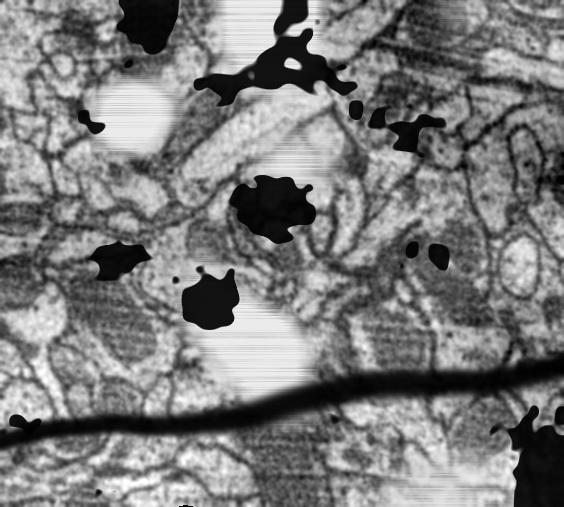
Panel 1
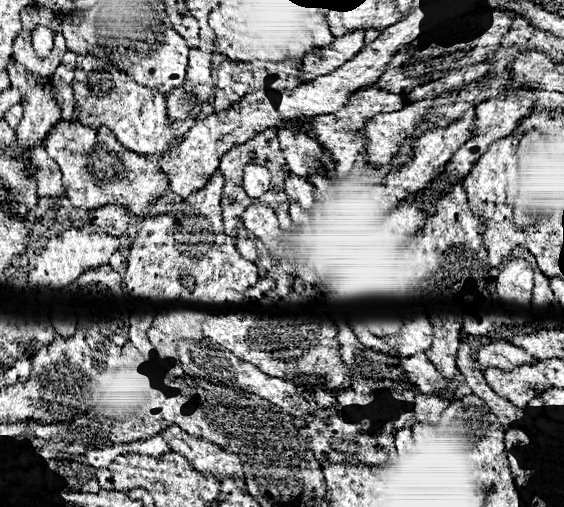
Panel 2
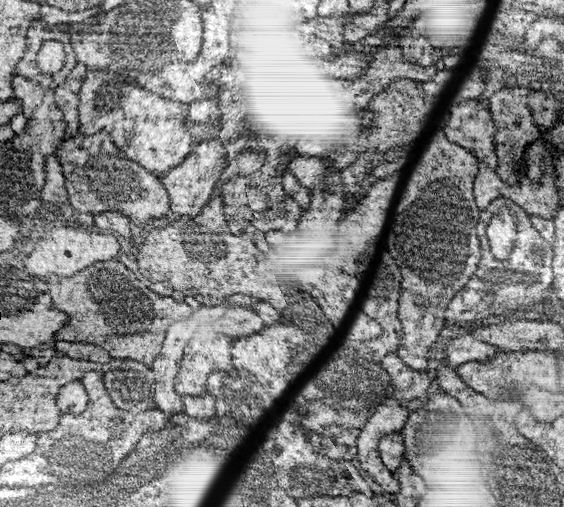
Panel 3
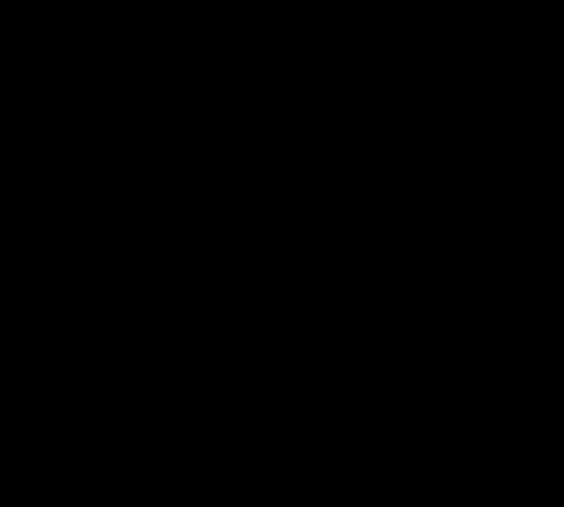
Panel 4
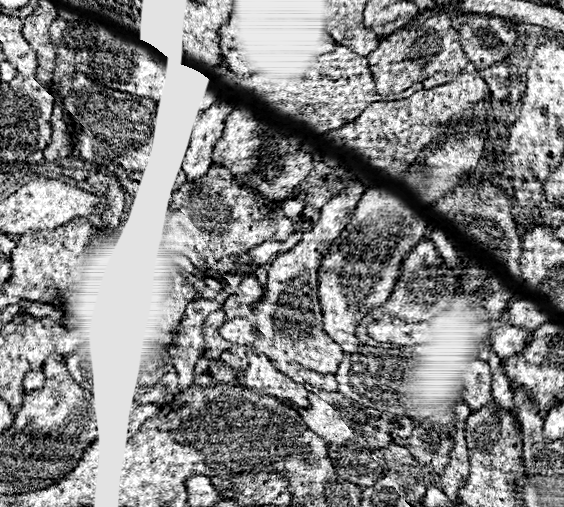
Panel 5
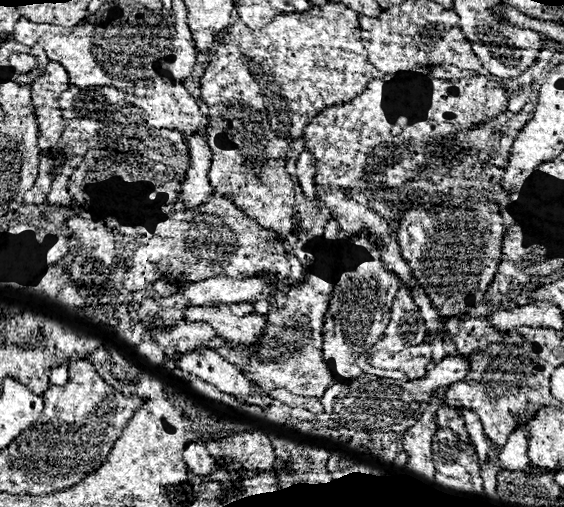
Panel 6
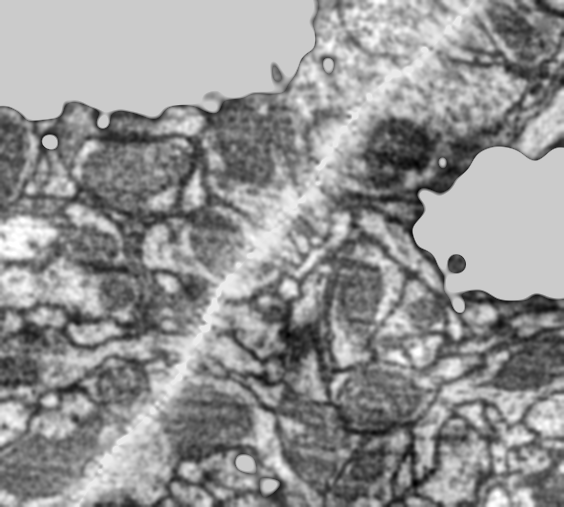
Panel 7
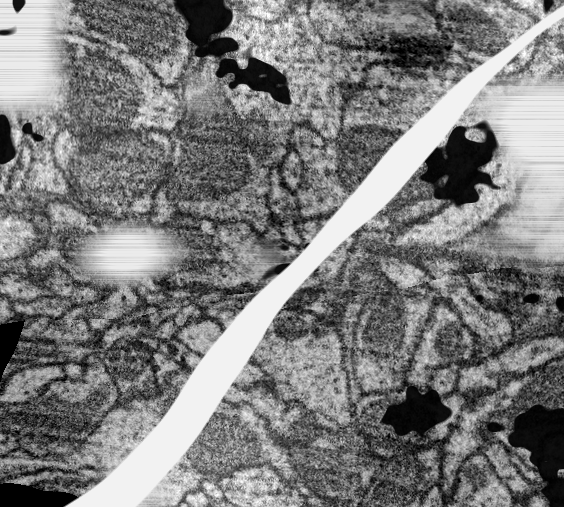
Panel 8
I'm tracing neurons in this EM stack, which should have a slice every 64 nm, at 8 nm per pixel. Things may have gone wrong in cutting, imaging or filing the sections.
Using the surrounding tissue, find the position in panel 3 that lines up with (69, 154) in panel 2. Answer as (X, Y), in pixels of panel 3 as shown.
(71, 160)

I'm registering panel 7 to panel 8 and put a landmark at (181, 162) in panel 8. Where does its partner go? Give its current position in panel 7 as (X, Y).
(211, 160)

